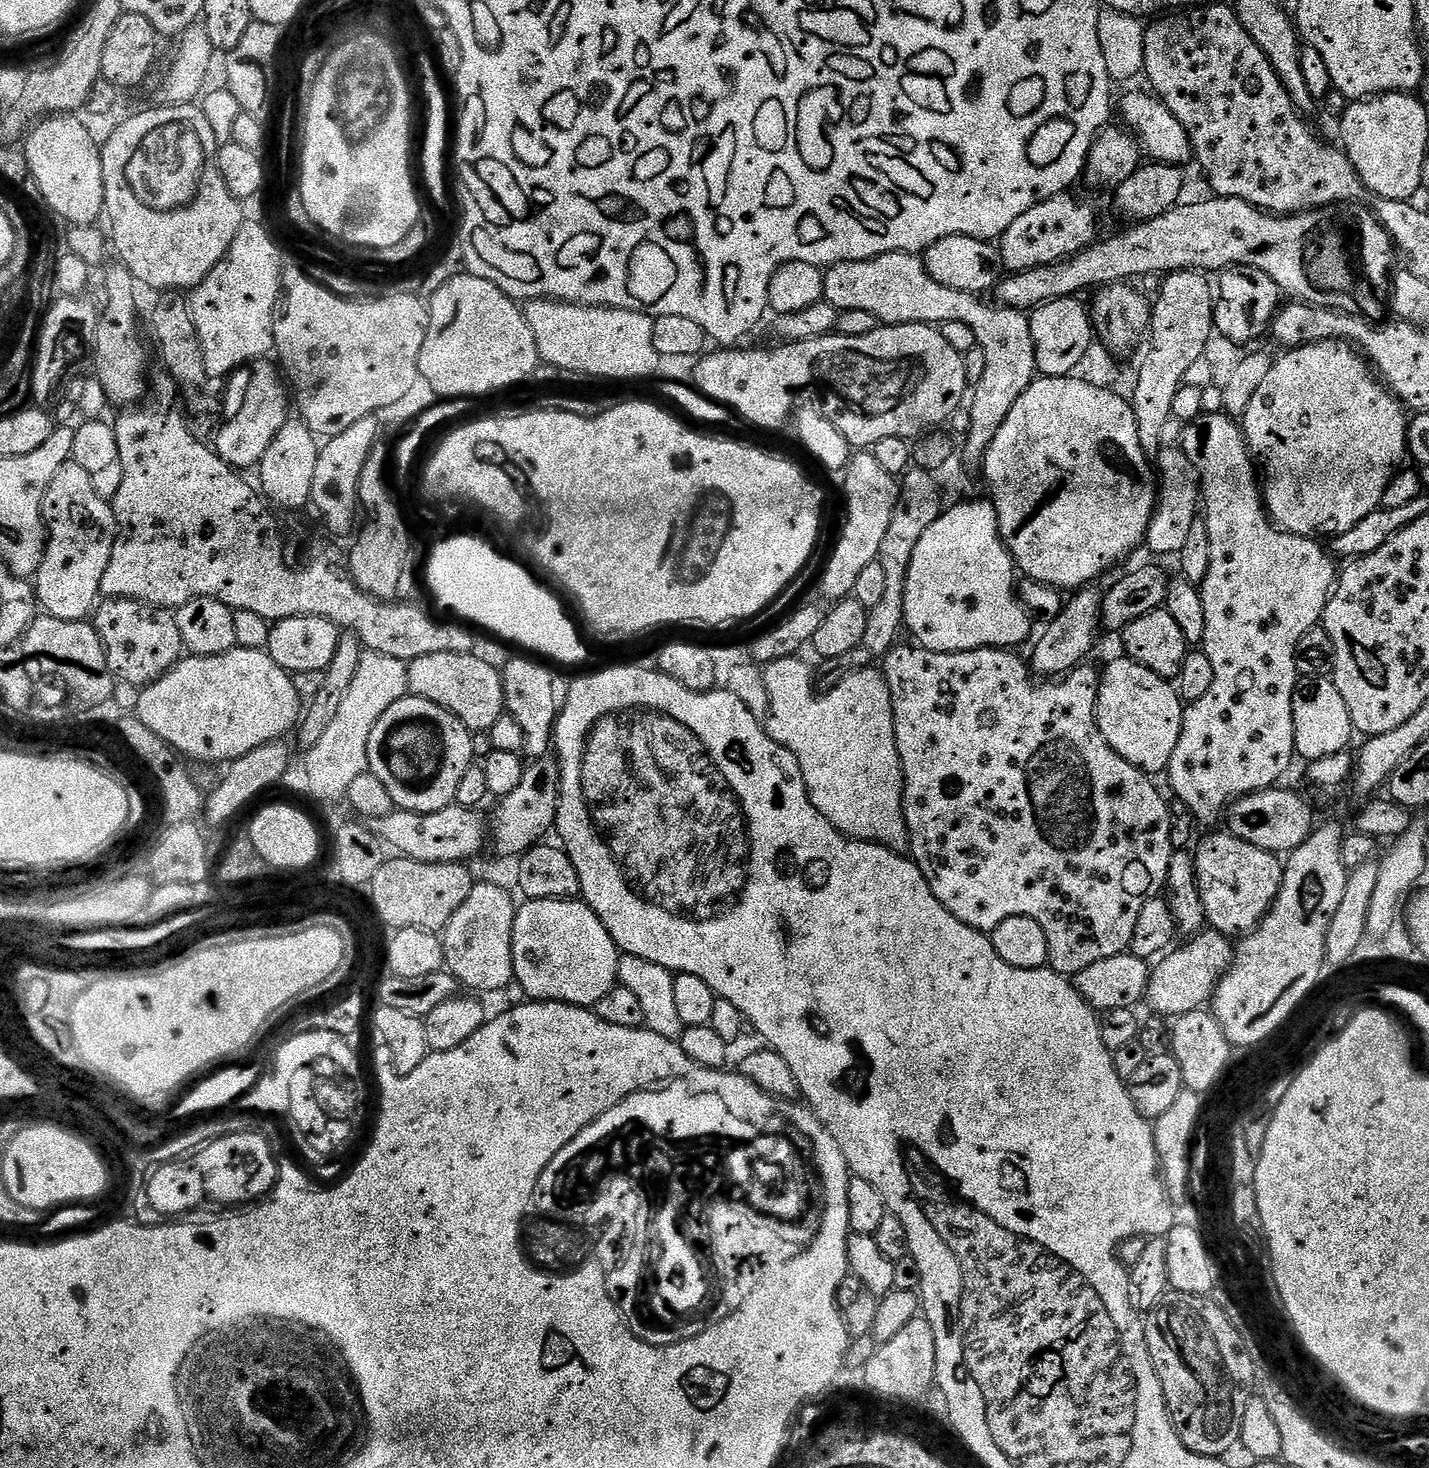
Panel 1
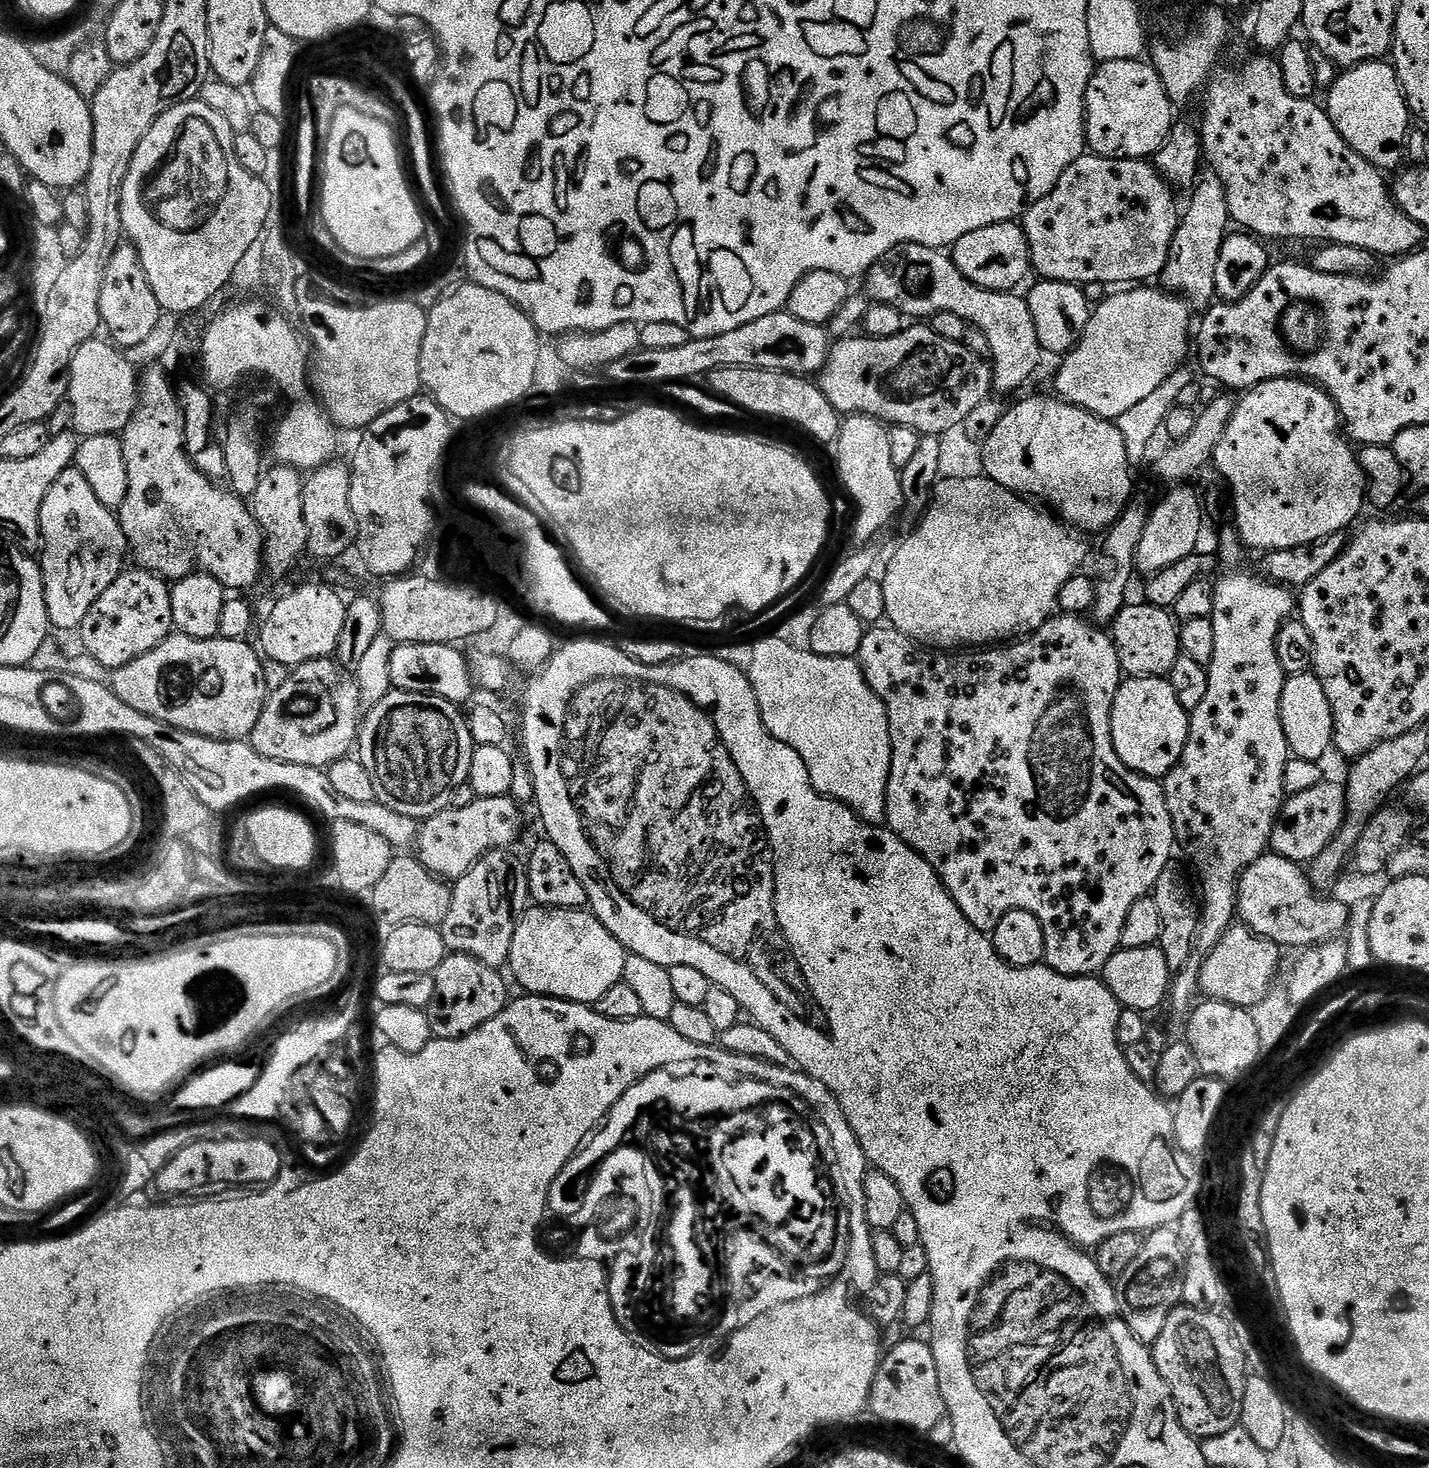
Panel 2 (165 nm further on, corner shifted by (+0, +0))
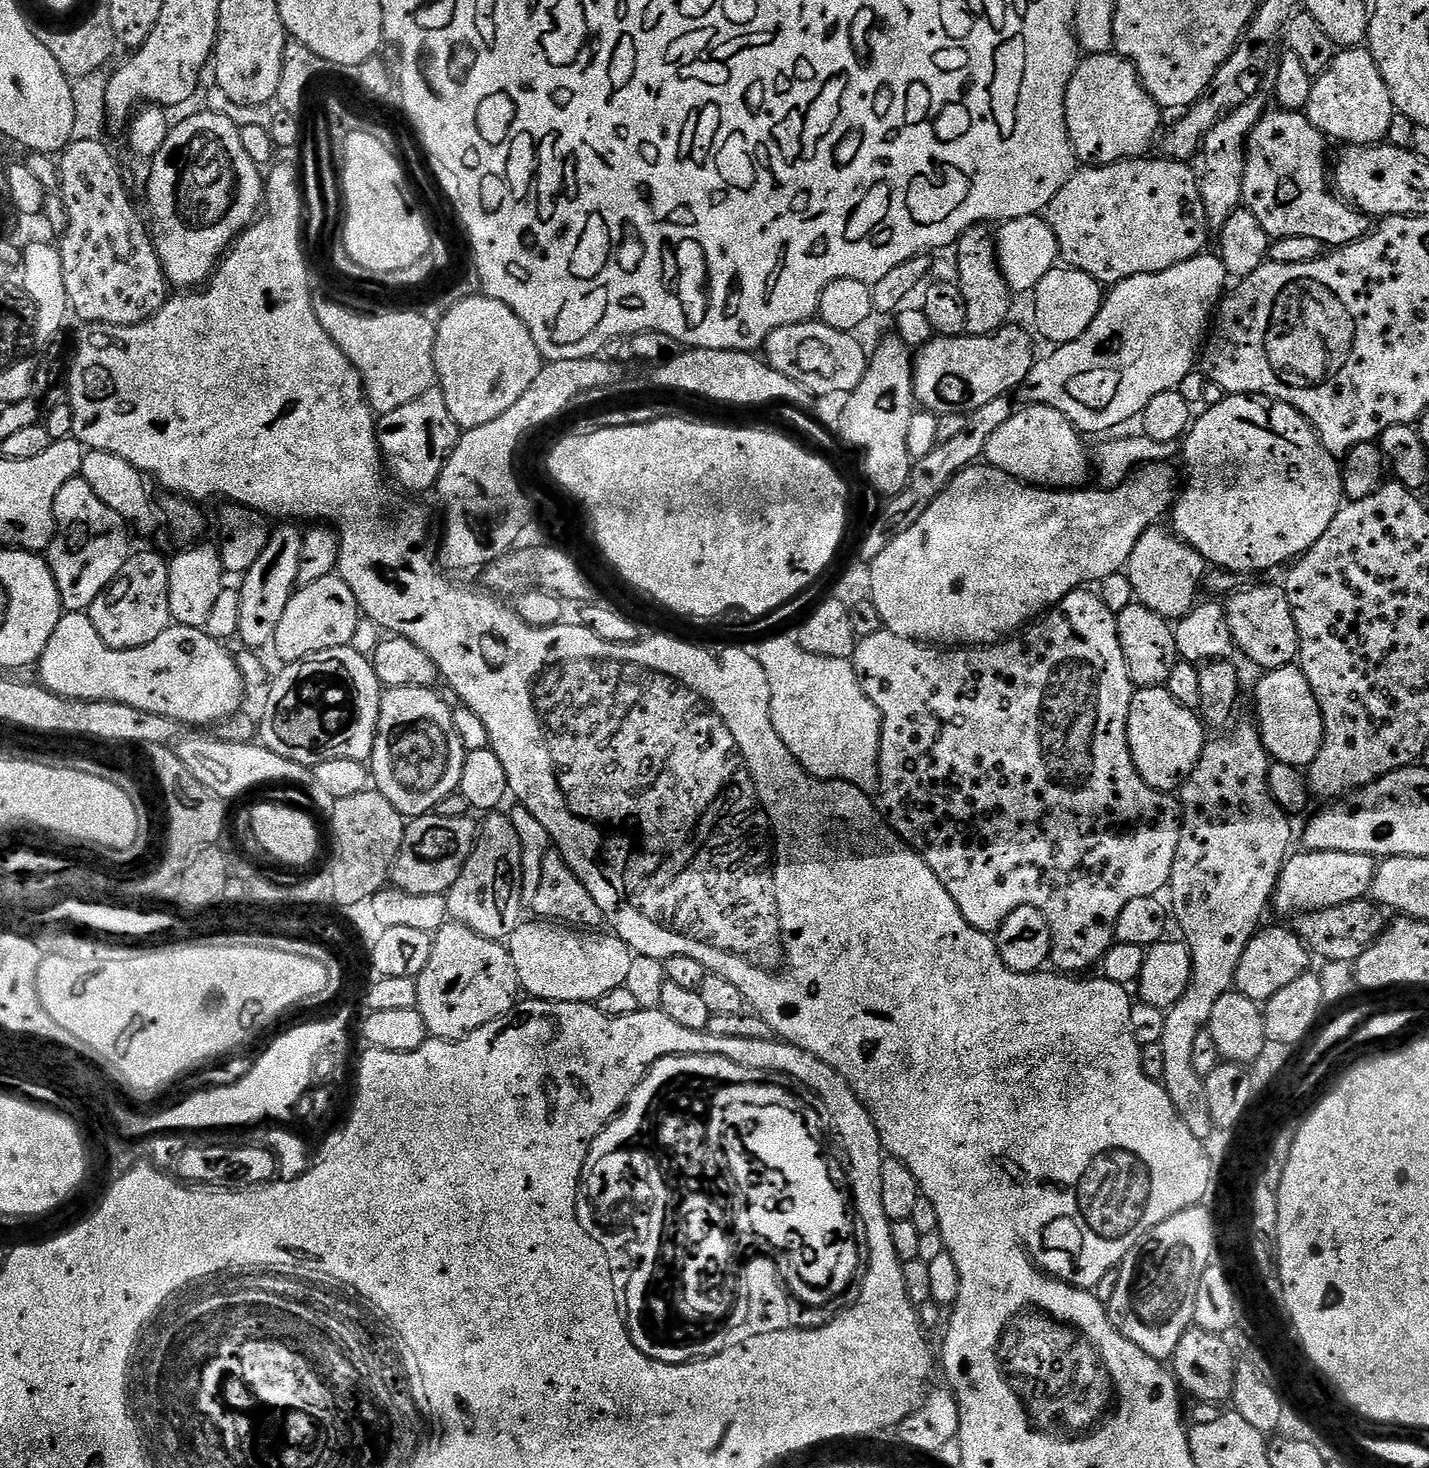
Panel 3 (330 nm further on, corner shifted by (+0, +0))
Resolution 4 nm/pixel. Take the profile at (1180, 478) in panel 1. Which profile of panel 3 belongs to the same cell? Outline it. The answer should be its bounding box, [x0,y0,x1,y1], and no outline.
[1126,526,1206,622]

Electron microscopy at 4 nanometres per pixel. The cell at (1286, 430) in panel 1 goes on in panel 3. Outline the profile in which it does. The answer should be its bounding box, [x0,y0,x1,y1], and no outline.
[1170,394,1346,574]

